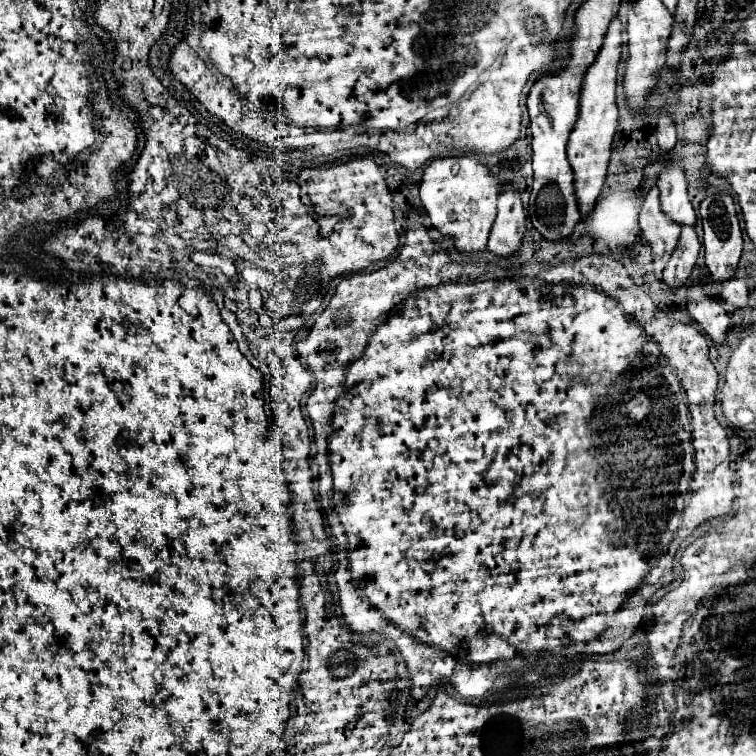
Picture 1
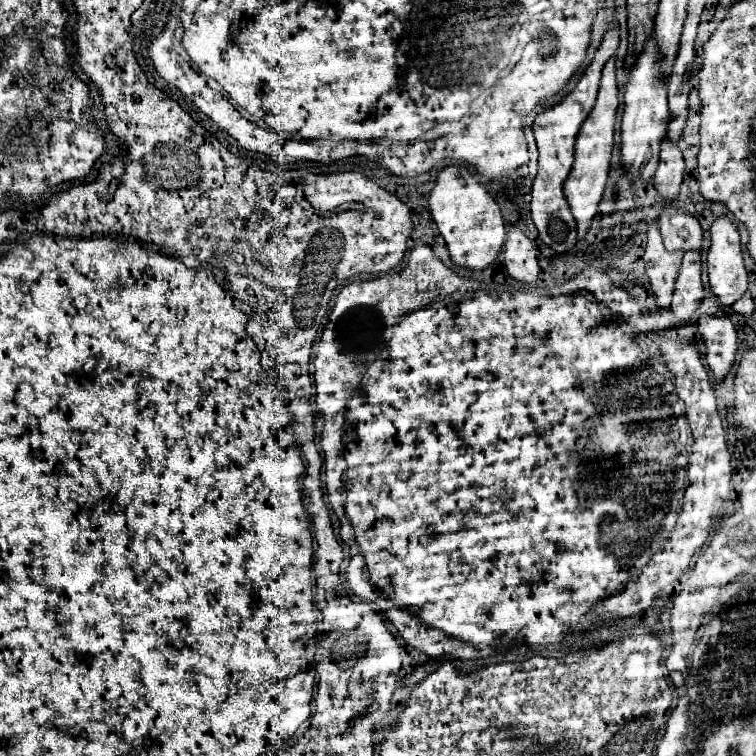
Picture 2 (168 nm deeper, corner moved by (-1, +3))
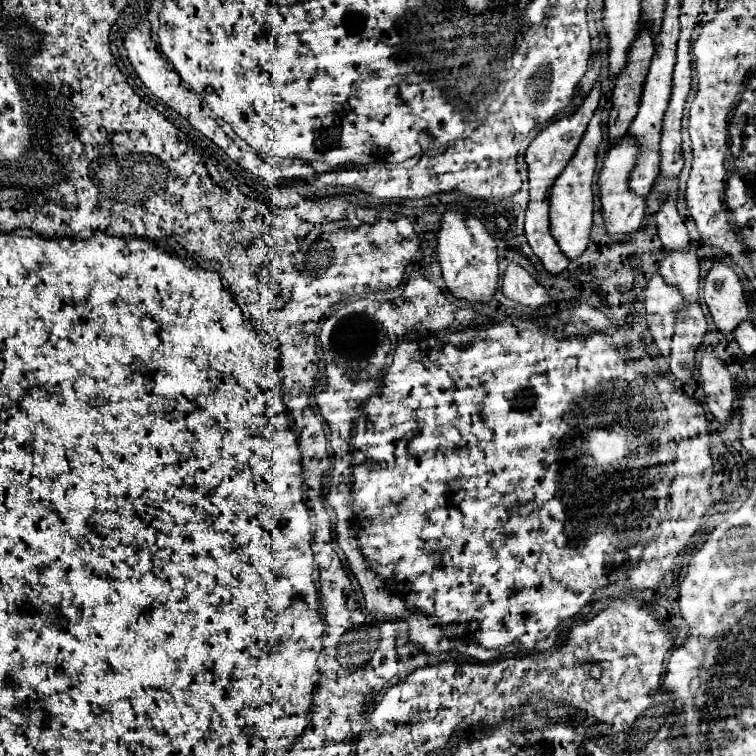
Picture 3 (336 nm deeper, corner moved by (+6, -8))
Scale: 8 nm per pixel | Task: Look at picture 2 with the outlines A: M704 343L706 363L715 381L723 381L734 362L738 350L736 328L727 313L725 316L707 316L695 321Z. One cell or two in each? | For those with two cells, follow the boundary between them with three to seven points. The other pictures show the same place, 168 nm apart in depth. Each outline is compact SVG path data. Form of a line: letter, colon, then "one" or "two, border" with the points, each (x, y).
A: one

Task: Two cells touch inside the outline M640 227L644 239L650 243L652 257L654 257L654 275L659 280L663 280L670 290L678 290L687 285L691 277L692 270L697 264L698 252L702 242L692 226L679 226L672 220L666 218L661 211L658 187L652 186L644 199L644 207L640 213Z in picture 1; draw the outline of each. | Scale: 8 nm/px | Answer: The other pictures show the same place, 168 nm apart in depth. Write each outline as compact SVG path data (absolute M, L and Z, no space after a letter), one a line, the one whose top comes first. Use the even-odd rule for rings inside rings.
M656 185L650 188L644 199L644 207L640 213L640 227L644 239L652 247L654 275L657 279L663 280L663 271L678 246L681 226L676 225L662 213L659 189Z
M681 226L678 246L676 246L673 255L670 256L667 267L663 271L663 281L670 290L685 287L697 264L702 242L694 230L695 228L692 226Z

